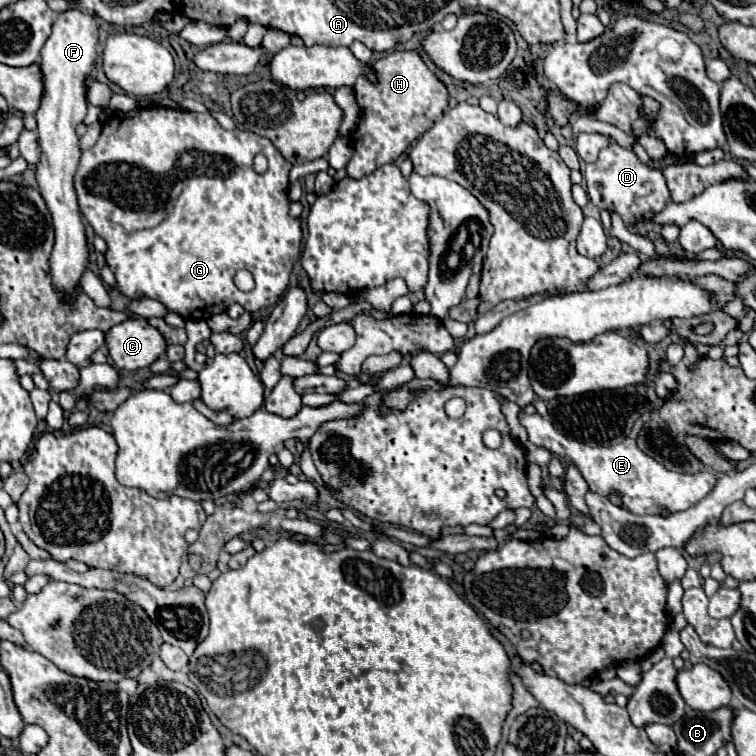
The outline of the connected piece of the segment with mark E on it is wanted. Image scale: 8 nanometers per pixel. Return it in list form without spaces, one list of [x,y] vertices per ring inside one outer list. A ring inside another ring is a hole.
[[[521,411],[519,421],[527,429],[531,443],[549,449],[557,457],[563,457],[565,463],[577,465],[589,485],[589,491],[597,491],[599,495],[609,495],[609,493],[617,491],[623,499],[623,507],[637,515],[659,513],[661,509],[669,509],[673,513],[685,511],[691,505],[695,505],[697,501],[701,501],[713,489],[713,479],[717,479],[707,469],[697,475],[681,475],[675,471],[665,471],[665,467],[661,467],[661,463],[657,463],[655,459],[649,459],[649,455],[639,451],[635,439],[631,439],[631,437],[627,437],[619,445],[589,447],[587,443],[563,437],[547,419],[543,419],[537,413],[527,415],[525,411]]]

